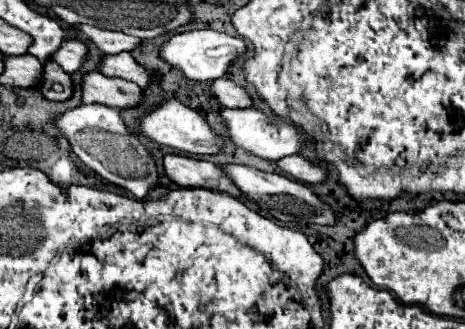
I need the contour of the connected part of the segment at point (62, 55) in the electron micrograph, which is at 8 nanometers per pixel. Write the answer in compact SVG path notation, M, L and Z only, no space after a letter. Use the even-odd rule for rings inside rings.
M64 41L64 45L60 47L60 51L56 51L54 61L68 73L74 75L80 71L84 59L88 55L88 45L84 41Z

